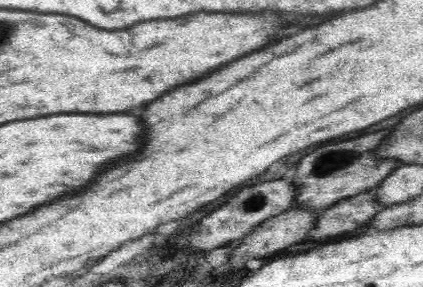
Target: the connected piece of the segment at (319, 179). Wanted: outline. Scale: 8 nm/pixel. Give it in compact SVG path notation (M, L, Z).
M373 133L359 139L349 139L341 143L329 143L307 157L303 157L296 165L296 172L292 177L292 184L296 187L296 207L302 209L323 209L335 205L344 198L376 188L395 168L399 162L393 160L379 160L374 154L376 147L391 133Z

